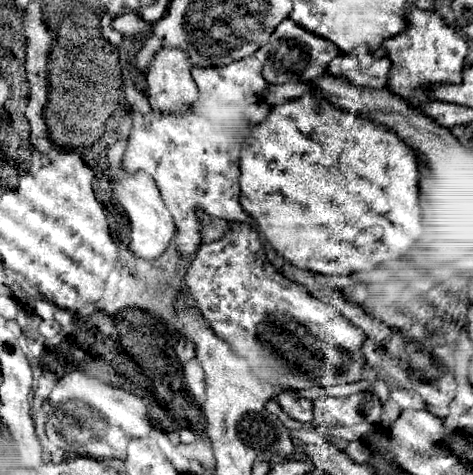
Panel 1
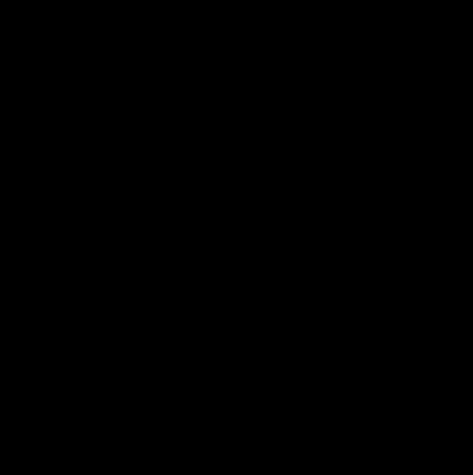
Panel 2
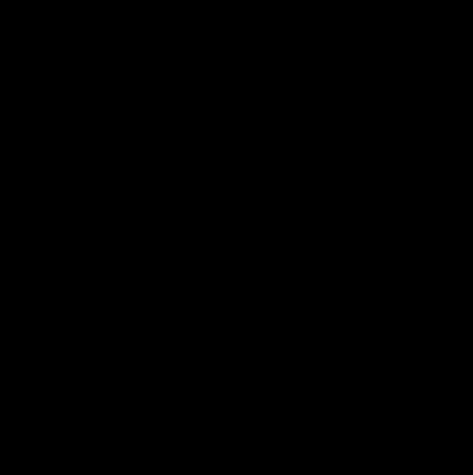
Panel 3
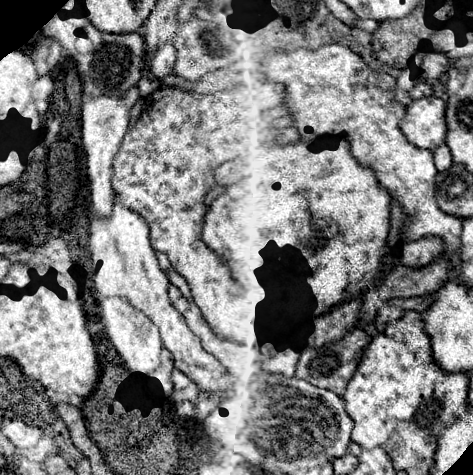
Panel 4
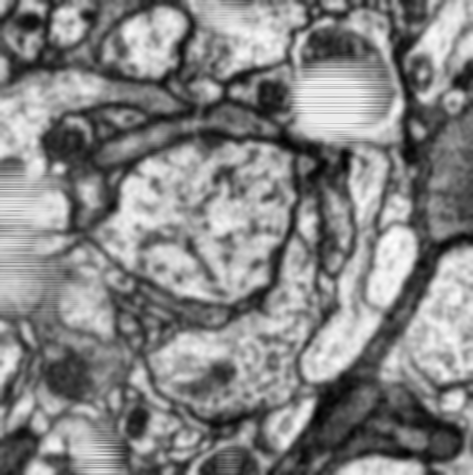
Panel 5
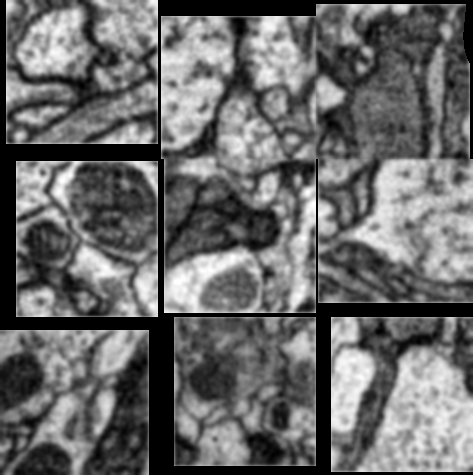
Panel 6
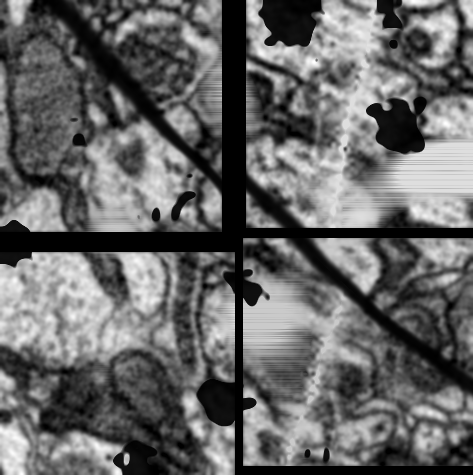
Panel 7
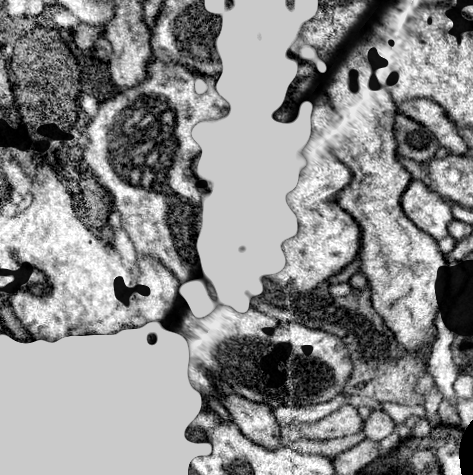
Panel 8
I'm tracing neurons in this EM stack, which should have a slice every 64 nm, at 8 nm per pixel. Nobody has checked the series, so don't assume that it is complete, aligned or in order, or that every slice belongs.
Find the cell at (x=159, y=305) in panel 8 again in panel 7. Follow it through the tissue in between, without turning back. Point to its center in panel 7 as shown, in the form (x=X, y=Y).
(x=143, y=273)

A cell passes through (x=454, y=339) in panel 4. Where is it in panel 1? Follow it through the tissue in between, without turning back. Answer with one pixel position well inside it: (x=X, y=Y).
(x=427, y=51)

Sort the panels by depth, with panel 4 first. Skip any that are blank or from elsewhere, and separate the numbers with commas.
4, 5, 6, 1, 7, 8

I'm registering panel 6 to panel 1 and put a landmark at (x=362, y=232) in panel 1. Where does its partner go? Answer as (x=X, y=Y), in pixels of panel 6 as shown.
(x=427, y=239)

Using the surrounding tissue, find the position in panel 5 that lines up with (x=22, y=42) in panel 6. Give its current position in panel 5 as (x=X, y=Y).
(x=105, y=42)

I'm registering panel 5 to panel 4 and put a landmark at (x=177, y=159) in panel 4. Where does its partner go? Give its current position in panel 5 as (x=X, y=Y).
(x=244, y=360)

